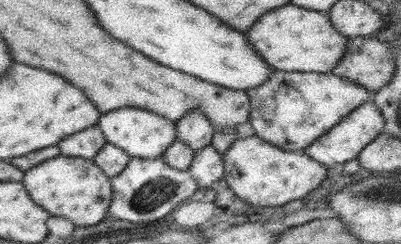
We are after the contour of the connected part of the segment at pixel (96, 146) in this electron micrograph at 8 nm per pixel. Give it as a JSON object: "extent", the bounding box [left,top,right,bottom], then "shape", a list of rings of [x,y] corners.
{"extent":[57,124,107,160],"shape":[[[94,124],[78,133],[68,136],[57,146],[60,148],[60,153],[65,156],[93,160],[94,155],[96,155],[106,143],[107,141],[102,130],[100,130],[97,124]]]}

